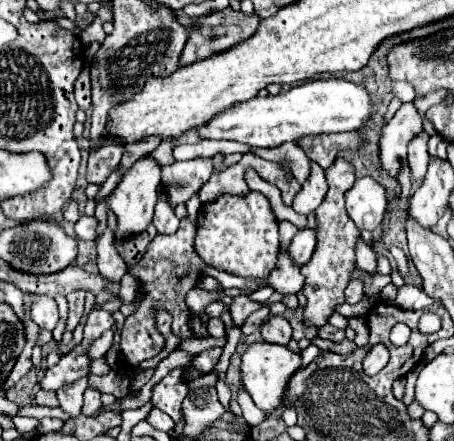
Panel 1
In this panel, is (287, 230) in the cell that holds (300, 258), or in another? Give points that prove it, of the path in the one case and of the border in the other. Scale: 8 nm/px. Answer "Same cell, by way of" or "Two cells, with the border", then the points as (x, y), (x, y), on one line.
Two cells, with the border (287, 251), (288, 246), (290, 246), (290, 244), (292, 243), (292, 238), (296, 236), (296, 232), (298, 232), (299, 229)

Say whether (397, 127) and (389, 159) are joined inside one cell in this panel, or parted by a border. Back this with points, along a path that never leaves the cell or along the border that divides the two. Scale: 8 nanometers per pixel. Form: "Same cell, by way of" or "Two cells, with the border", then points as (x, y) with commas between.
Same cell, by way of (391, 143)

